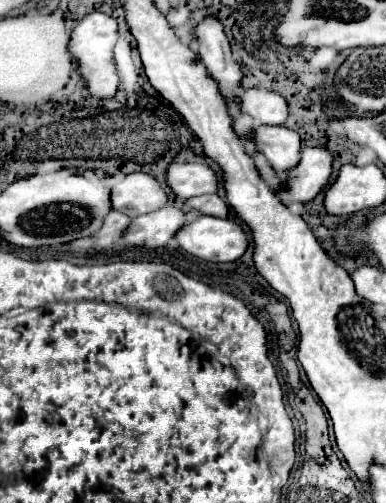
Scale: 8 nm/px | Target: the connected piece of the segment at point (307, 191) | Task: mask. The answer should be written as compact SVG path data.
M305 148L299 164L283 172L283 188L275 194L285 206L291 202L309 202L329 184L331 164L333 156L325 148Z

